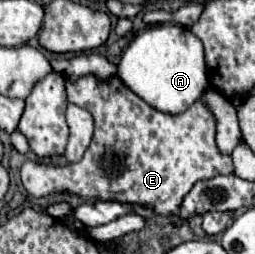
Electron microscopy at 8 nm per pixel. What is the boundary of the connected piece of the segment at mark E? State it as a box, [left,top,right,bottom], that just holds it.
[21,75,233,215]

